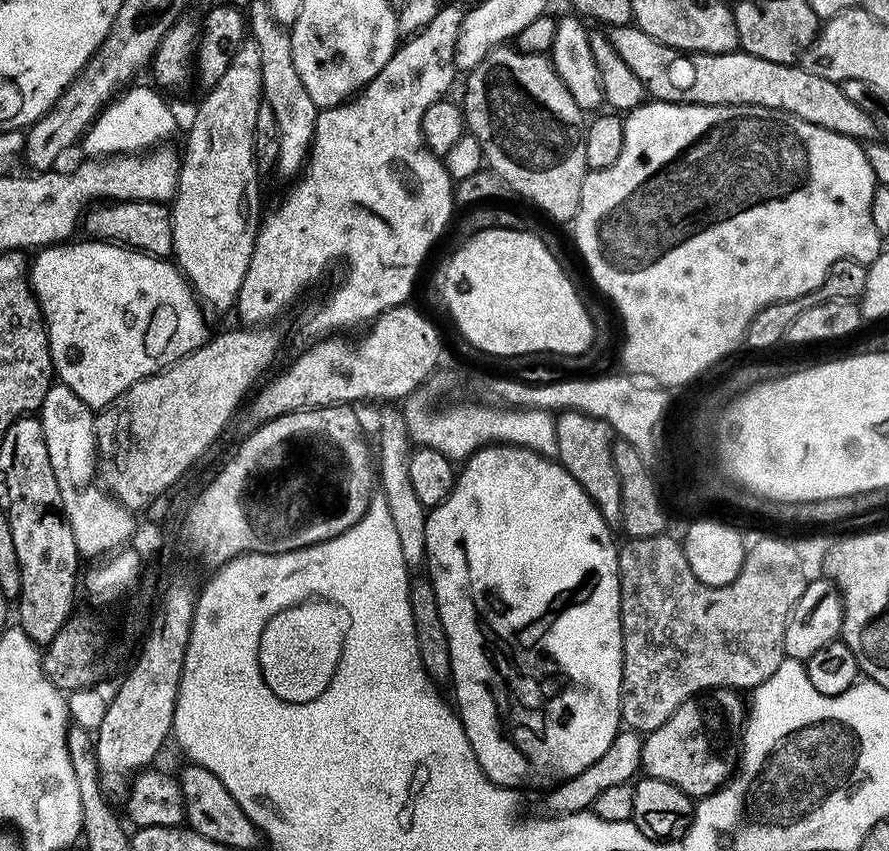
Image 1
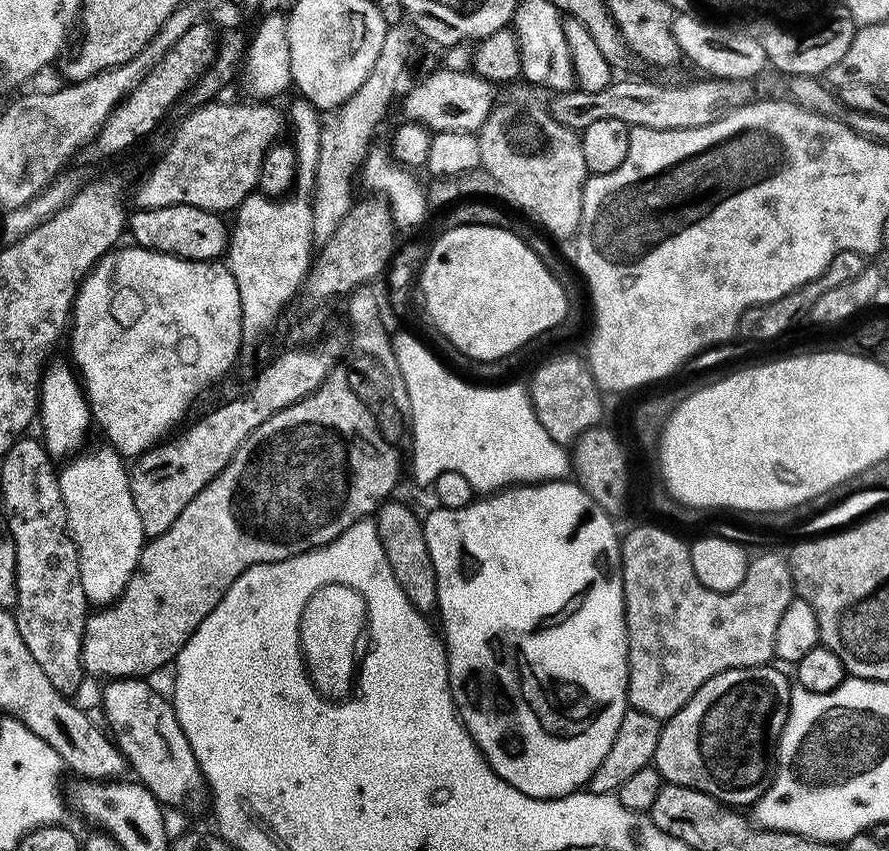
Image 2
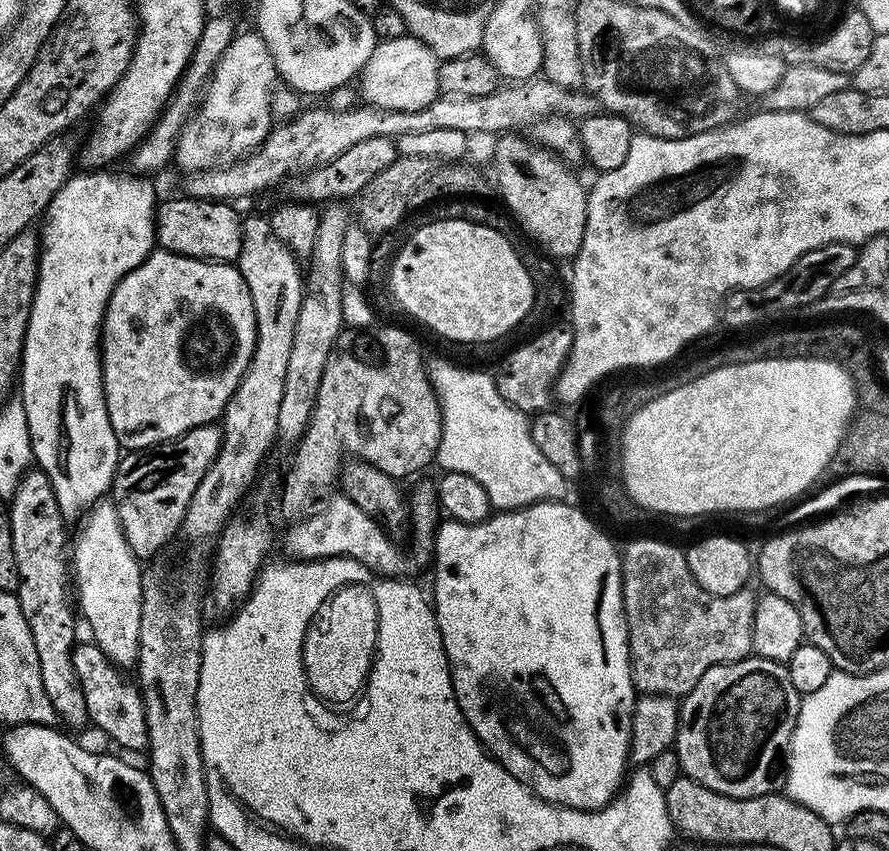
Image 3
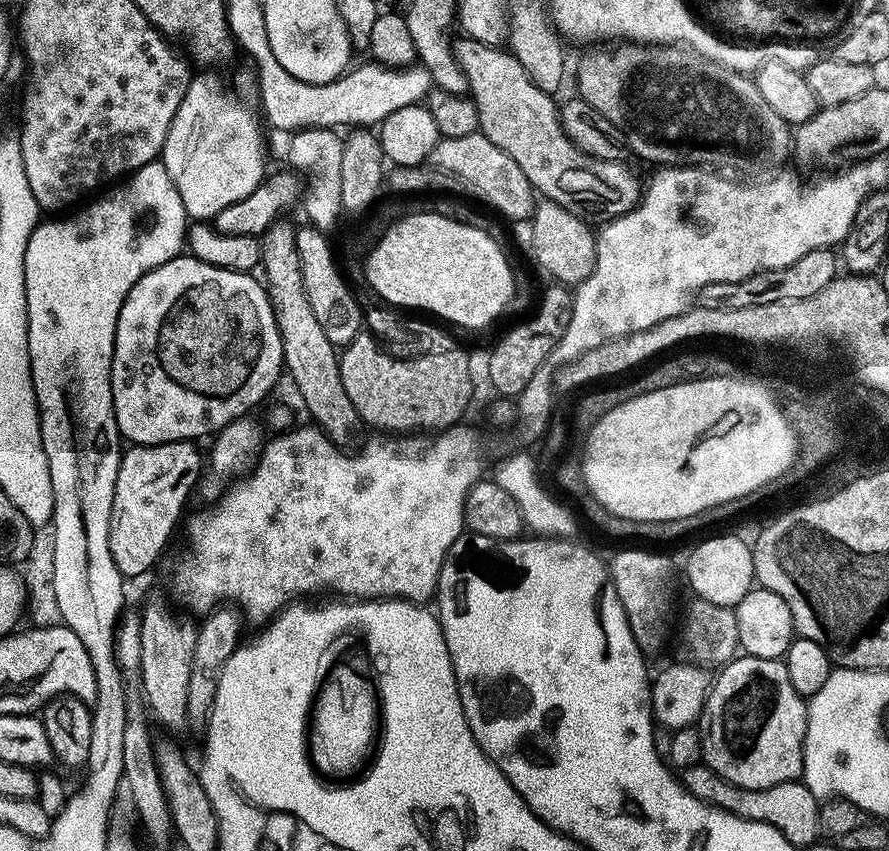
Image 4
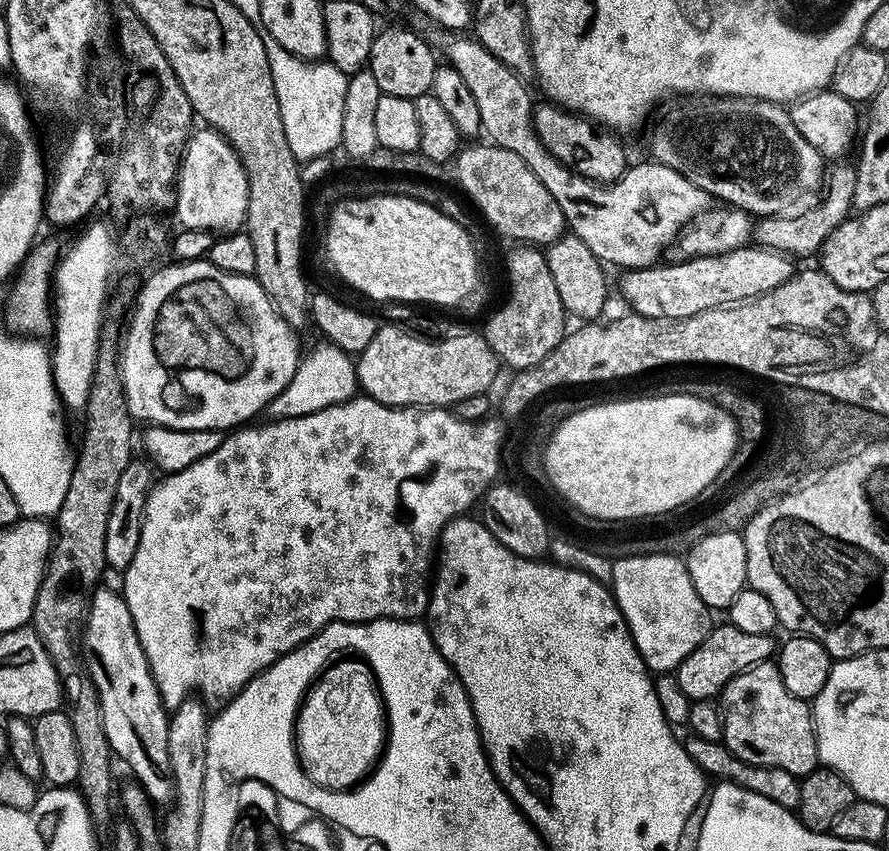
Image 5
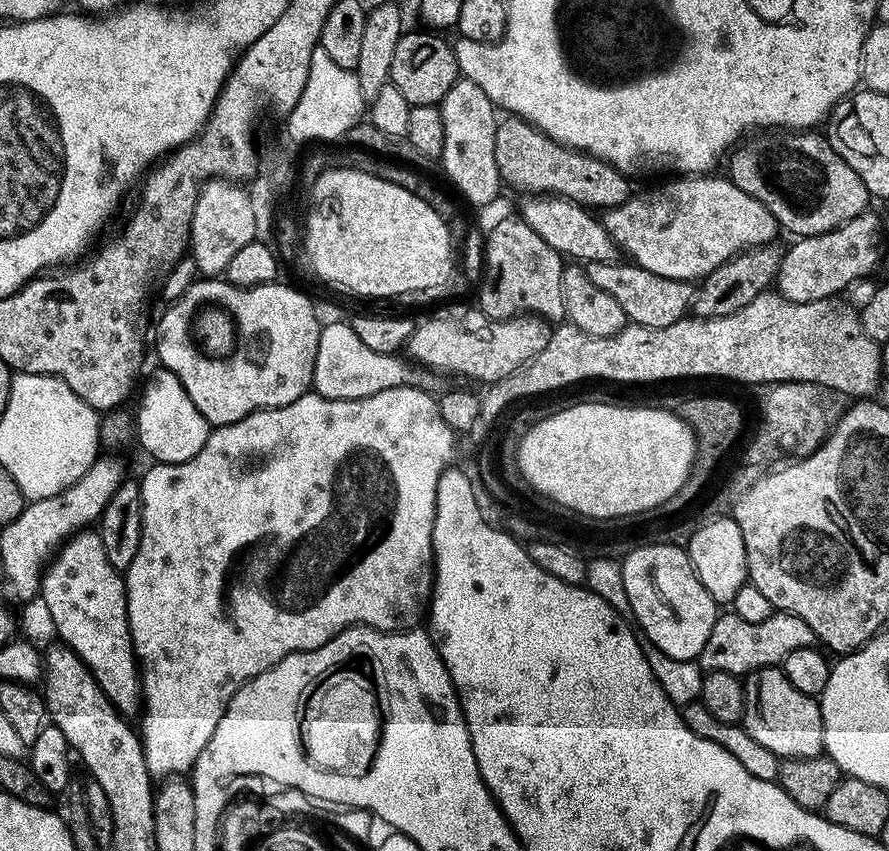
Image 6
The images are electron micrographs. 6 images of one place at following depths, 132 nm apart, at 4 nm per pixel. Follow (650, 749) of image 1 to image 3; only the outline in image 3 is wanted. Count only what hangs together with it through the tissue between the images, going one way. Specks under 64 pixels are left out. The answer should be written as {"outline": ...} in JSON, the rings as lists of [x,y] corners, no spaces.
{"outline":[[[752,654],[749,655],[746,660],[739,660],[733,664],[719,664],[710,670],[706,670],[706,674],[702,674],[702,678],[698,678],[698,686],[694,686],[694,690],[690,690],[688,695],[683,697],[682,703],[678,708],[680,725],[676,731],[674,750],[678,754],[681,773],[689,776],[694,782],[698,782],[702,786],[714,790],[718,794],[722,794],[723,796],[733,796],[739,800],[775,793],[777,789],[783,785],[784,777],[786,775],[788,747],[792,741],[794,726],[798,722],[801,699],[800,692],[794,690],[794,682],[790,682],[790,674],[788,673],[787,667],[785,667],[779,660],[764,660],[761,656]]]}

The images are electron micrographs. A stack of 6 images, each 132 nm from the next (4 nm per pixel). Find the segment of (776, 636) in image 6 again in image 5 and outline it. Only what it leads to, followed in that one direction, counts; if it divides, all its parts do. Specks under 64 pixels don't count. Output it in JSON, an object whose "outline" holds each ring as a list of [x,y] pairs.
{"outline":[[[721,622],[717,628],[715,625],[703,642],[676,667],[674,677],[682,694],[688,696],[692,702],[719,697],[728,683],[738,674],[756,664],[773,659],[778,644],[772,639],[771,635],[746,634],[746,630],[738,630],[727,622]]]}

